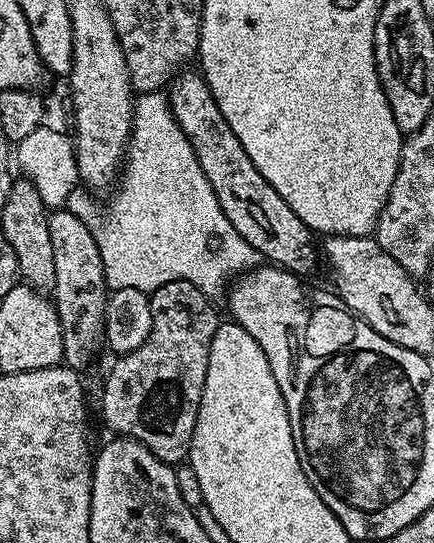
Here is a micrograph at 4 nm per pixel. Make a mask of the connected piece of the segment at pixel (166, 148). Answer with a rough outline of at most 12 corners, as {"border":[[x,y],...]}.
{"border":[[168,94],[136,96],[91,229],[109,291],[191,281],[217,301],[258,266]]}

